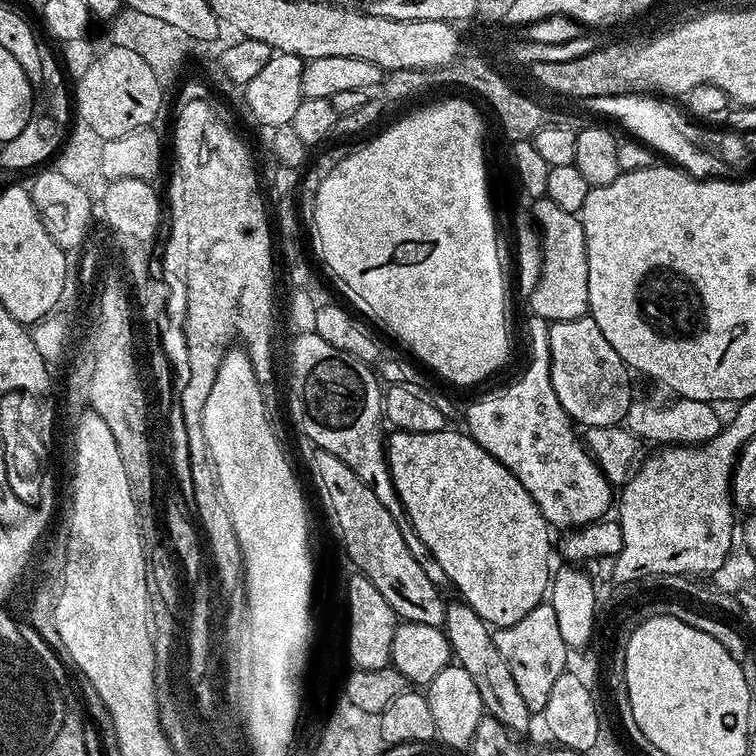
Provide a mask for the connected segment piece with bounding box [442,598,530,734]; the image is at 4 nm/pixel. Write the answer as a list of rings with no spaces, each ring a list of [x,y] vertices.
[[[456,598],[453,604],[445,603],[444,637],[450,642],[455,663],[470,674],[474,686],[478,686],[478,694],[482,694],[482,702],[487,715],[498,718],[513,733],[521,734],[528,728],[530,713],[522,702],[522,694],[518,694],[518,686],[514,686],[514,678],[510,675],[510,666],[506,666],[506,658],[498,654],[492,637],[493,629],[463,599]]]

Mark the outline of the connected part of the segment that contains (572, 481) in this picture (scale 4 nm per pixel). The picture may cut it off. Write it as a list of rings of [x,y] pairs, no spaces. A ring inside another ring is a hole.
[[[529,315],[528,319],[528,365],[524,368],[520,380],[513,382],[501,392],[492,392],[481,400],[476,400],[468,408],[467,435],[482,446],[502,466],[506,466],[518,478],[518,482],[528,491],[530,498],[538,506],[544,520],[553,529],[575,530],[595,526],[605,519],[614,508],[614,485],[604,477],[604,471],[596,465],[592,453],[588,451],[585,441],[575,432],[574,421],[558,400],[552,385],[550,366],[549,321],[540,316]]]

